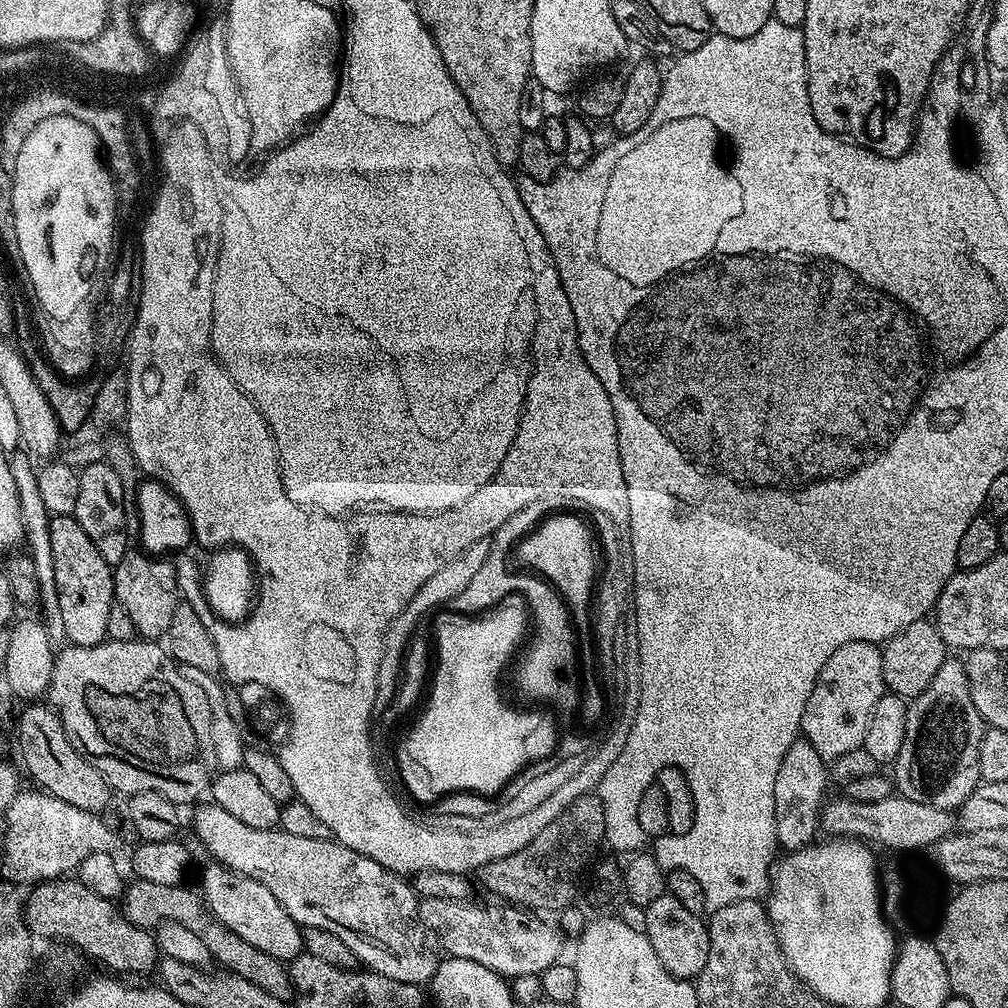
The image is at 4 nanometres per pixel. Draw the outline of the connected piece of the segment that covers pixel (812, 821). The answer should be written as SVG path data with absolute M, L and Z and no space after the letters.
M797 738L786 752L786 758L782 758L782 766L778 766L778 778L774 778L774 822L776 823L776 843L784 850L799 850L805 848L817 839L816 831L821 831L820 814L826 803L824 791L830 785L829 765L810 746L810 742L803 738Z

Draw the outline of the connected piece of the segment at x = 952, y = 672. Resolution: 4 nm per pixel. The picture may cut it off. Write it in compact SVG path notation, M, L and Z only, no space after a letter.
M949 658L934 674L934 682L922 690L908 705L906 718L906 738L902 738L902 750L894 765L894 788L899 795L910 798L914 802L926 802L926 806L959 809L961 804L970 798L976 785L981 783L978 774L978 746L982 742L986 725L984 719L974 710L974 702L970 698L970 682L966 678L963 659Z

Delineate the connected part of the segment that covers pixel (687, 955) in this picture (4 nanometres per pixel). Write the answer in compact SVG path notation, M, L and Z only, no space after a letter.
M665 894L654 898L644 908L644 933L648 935L650 946L654 946L654 954L658 954L658 962L670 970L679 980L695 981L700 971L710 958L710 938L708 925L701 917L690 914L678 898Z

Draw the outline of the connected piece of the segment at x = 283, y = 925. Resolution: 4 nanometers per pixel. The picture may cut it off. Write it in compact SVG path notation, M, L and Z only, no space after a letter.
M212 862L209 865L198 888L204 903L216 920L222 922L222 926L234 930L238 938L243 938L245 942L250 942L250 946L263 950L265 954L270 954L270 958L281 962L291 962L304 952L304 933L300 925L290 918L282 902L278 902L278 898L274 898L274 894L270 894L262 882L230 870L224 864Z

